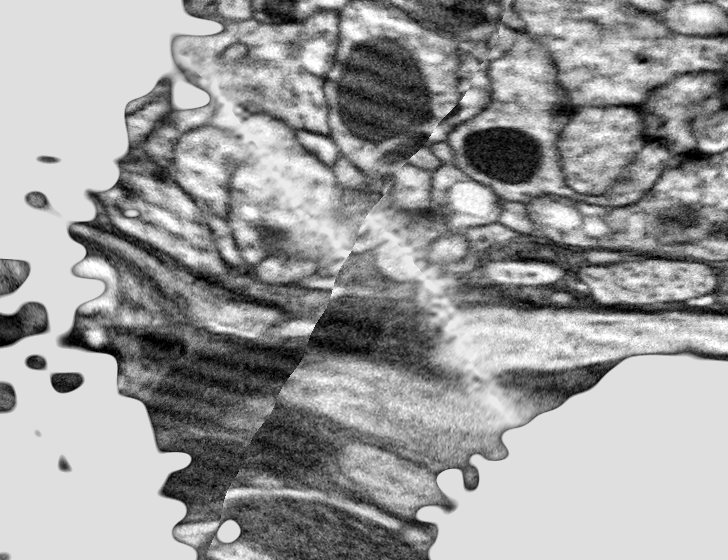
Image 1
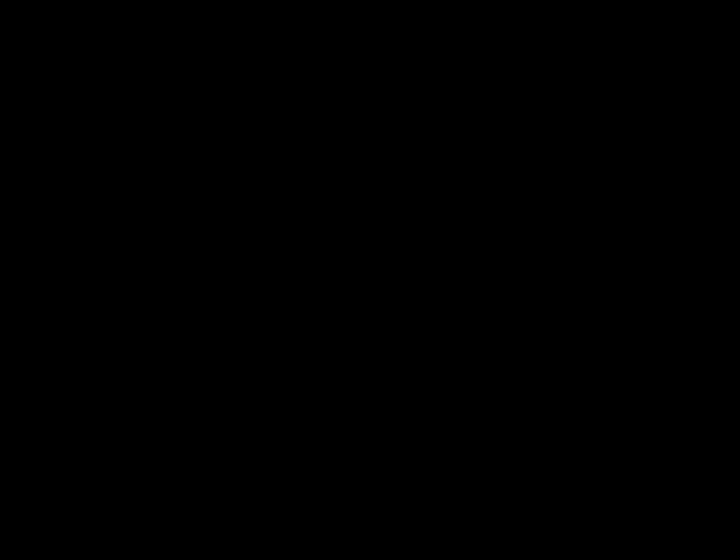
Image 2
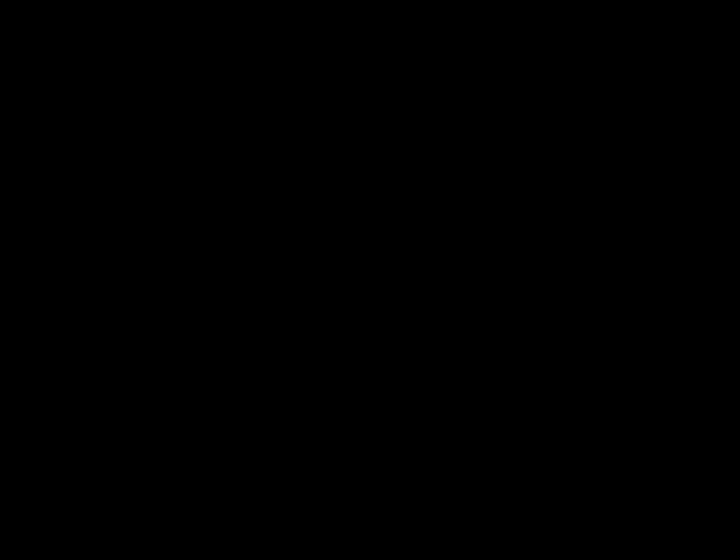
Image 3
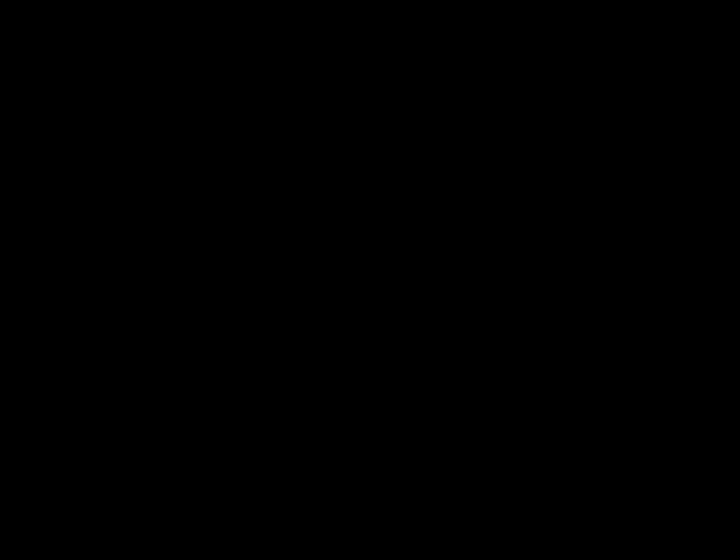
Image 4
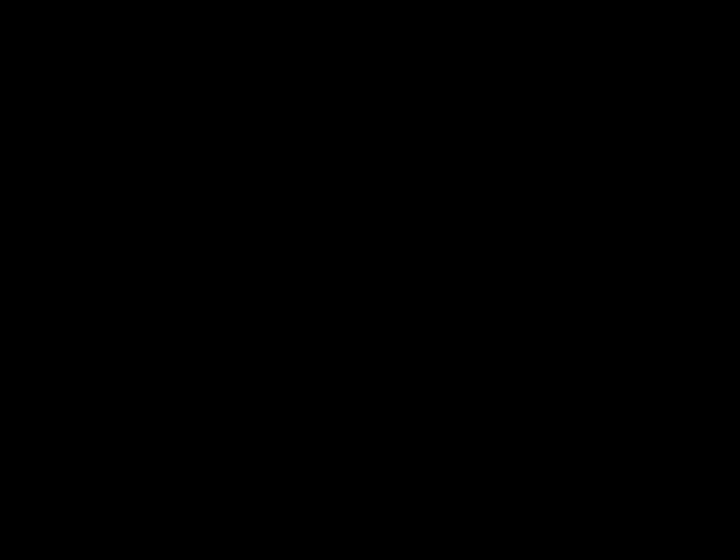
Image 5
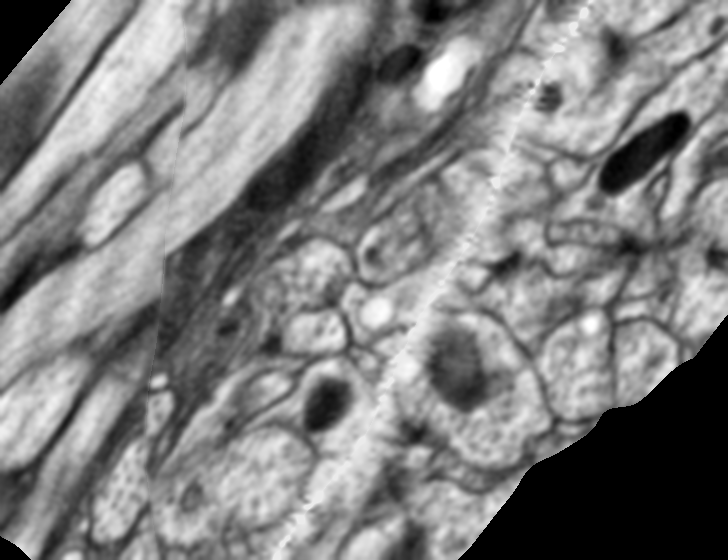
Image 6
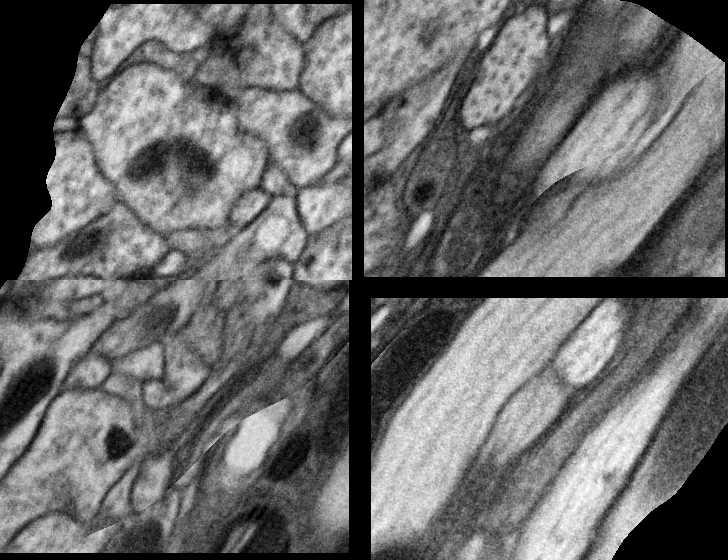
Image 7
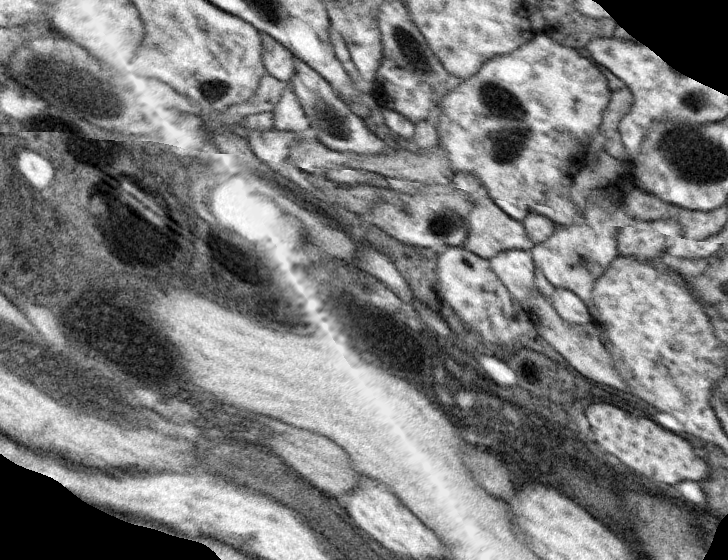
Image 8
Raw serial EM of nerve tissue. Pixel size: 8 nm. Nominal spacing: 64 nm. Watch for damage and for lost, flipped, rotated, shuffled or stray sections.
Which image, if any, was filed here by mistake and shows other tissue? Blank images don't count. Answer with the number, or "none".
none

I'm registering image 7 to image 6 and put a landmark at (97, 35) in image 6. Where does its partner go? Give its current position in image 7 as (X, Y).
(634, 498)

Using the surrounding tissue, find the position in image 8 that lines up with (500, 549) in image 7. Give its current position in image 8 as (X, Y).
(178, 452)

